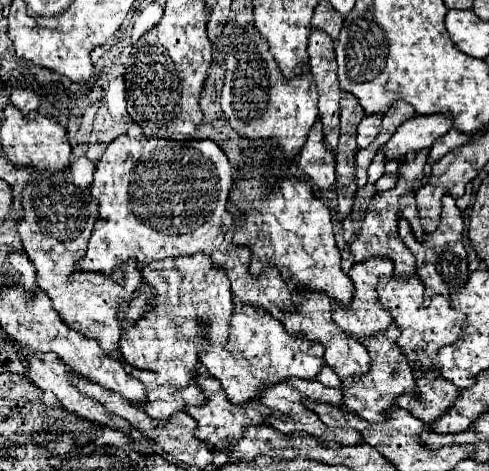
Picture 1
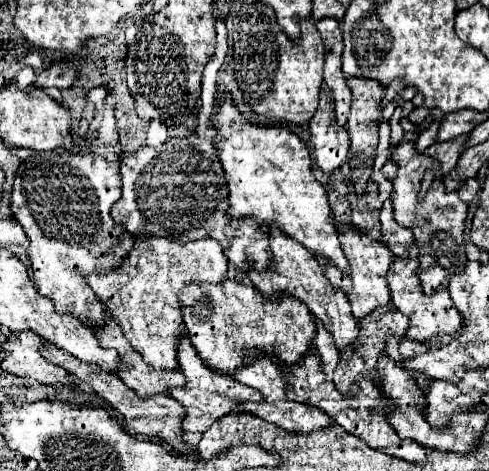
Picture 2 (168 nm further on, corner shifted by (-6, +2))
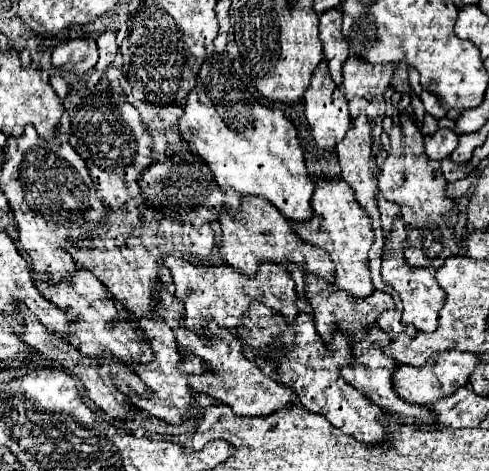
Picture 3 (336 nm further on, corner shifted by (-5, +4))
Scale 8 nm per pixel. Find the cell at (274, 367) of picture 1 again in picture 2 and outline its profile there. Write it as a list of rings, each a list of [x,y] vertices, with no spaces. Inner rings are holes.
[[[225,280],[225,284],[201,284],[201,286],[189,286],[179,292],[179,300],[185,306],[185,326],[189,340],[193,348],[199,352],[201,360],[211,368],[211,370],[221,375],[231,376],[235,368],[241,368],[247,364],[245,352],[255,350],[259,354],[277,358],[283,364],[297,364],[309,350],[311,342],[315,338],[315,320],[311,312],[307,312],[307,306],[295,298],[283,296],[281,300],[267,300],[259,290],[249,280]]]

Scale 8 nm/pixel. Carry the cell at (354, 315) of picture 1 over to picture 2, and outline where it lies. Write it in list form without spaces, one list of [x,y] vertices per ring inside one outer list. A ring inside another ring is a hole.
[[[353,226],[339,228],[339,240],[341,240],[343,252],[345,252],[347,260],[349,260],[351,278],[353,278],[351,292],[347,294],[347,298],[349,298],[353,316],[357,320],[361,320],[363,316],[371,314],[373,310],[391,304],[391,292],[389,292],[389,284],[387,284],[385,276],[387,276],[387,270],[389,270],[389,266],[391,266],[391,262],[393,262],[395,256],[391,254],[391,250],[385,244],[373,242],[373,240],[361,236],[359,232],[355,232]]]

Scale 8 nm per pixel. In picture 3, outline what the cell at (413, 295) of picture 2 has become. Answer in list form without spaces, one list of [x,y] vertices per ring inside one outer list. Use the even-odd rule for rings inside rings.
[[[400,218],[394,220],[390,234],[386,236],[386,248],[382,256],[382,280],[390,284],[398,296],[402,298],[404,312],[402,312],[402,322],[404,324],[414,324],[416,330],[422,332],[434,332],[438,328],[438,310],[444,304],[444,290],[440,290],[434,274],[428,268],[412,268],[402,256],[402,240],[406,236],[404,222]]]

